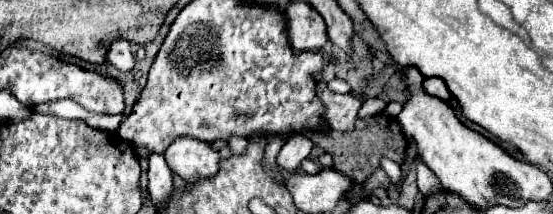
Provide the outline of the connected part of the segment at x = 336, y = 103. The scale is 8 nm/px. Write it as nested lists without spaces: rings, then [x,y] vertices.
[[[325,82],[317,84],[317,96],[325,106],[325,118],[331,126],[331,130],[353,130],[357,112],[361,108],[361,100],[353,94],[335,94],[327,88]]]

